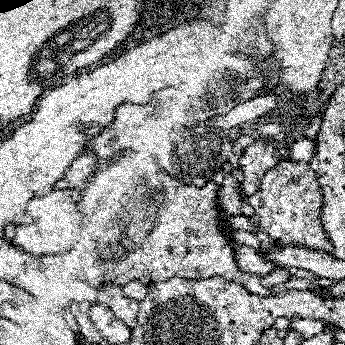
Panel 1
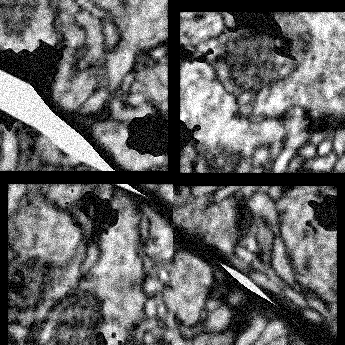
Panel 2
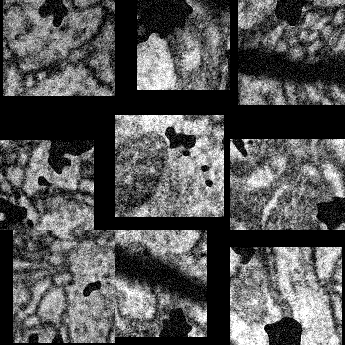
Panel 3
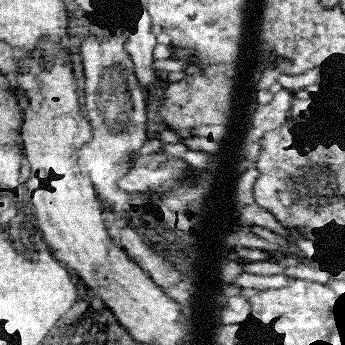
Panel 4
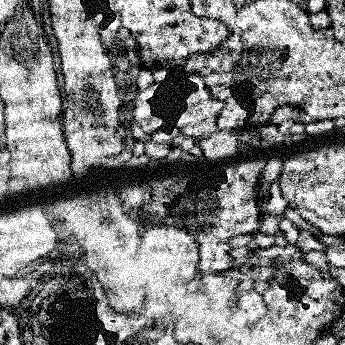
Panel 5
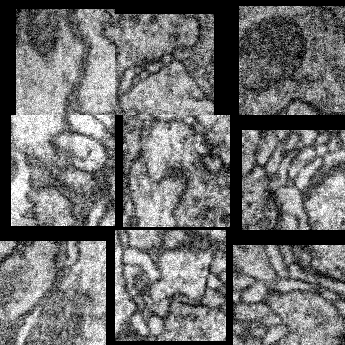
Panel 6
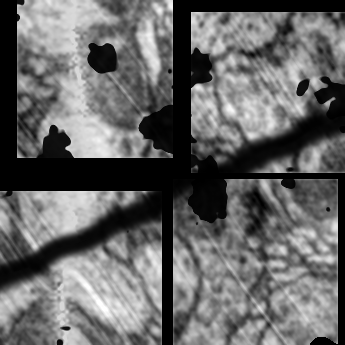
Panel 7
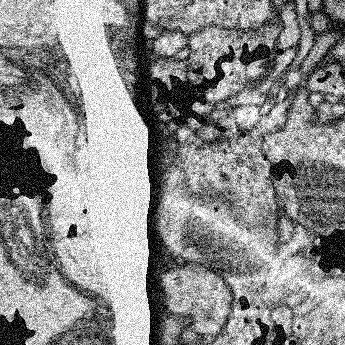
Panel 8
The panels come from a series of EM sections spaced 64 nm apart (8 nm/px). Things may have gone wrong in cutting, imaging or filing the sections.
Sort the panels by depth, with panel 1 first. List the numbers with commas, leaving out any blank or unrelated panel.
1, 8, 7, 4, 5, 3, 6, 2

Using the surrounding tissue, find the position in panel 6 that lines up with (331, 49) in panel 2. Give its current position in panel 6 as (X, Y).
(327, 56)

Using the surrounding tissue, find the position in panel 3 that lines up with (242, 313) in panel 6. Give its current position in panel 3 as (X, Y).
(31, 262)

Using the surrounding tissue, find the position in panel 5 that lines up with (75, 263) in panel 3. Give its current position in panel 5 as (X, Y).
(270, 271)

